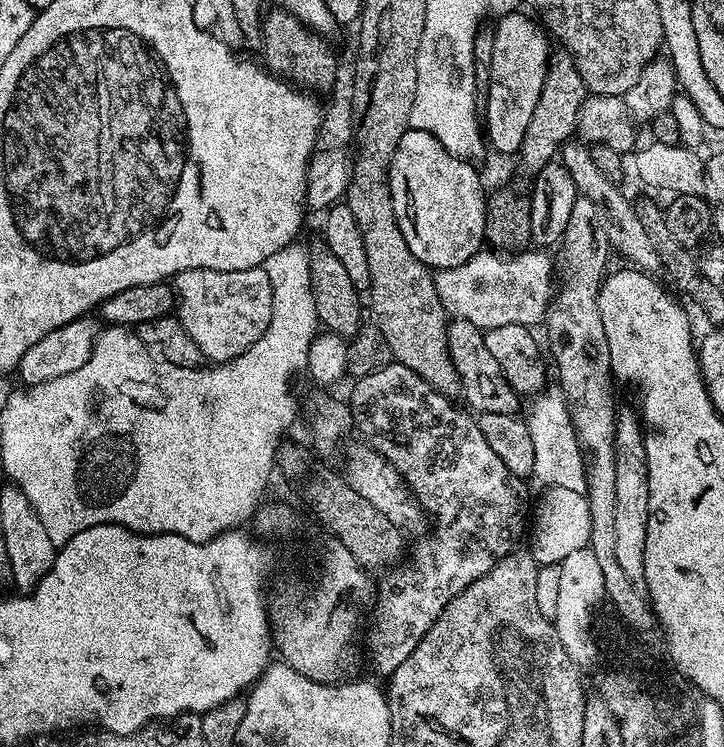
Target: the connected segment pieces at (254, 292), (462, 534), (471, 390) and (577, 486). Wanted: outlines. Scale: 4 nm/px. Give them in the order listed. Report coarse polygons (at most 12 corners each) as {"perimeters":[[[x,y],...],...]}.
{"perimeters":[[[263,266],[174,277],[174,315],[208,362],[266,334]],[[395,362],[350,416],[432,515],[380,584],[384,678],[513,551],[525,481],[475,419]],[[474,322],[449,323],[459,395],[473,413],[513,414],[518,394]],[[544,390],[526,413],[541,485],[584,492],[586,453],[568,403]]]}

